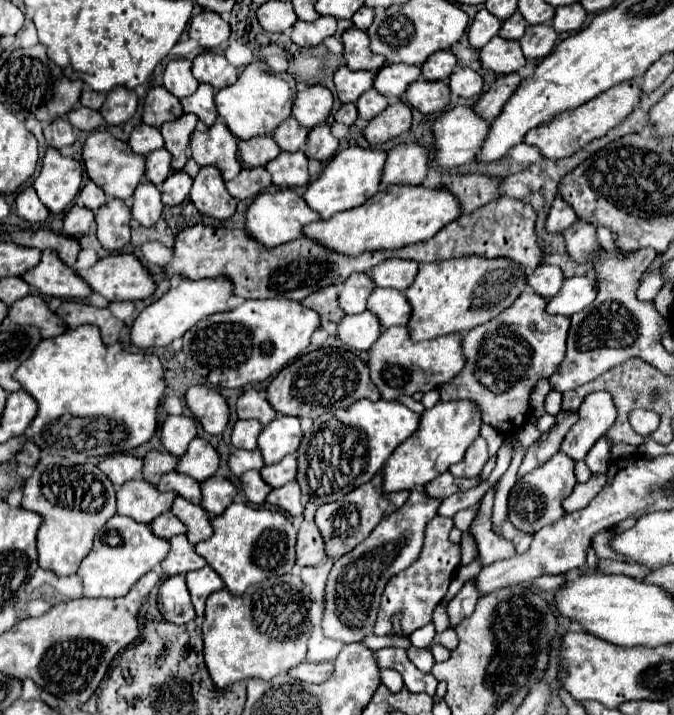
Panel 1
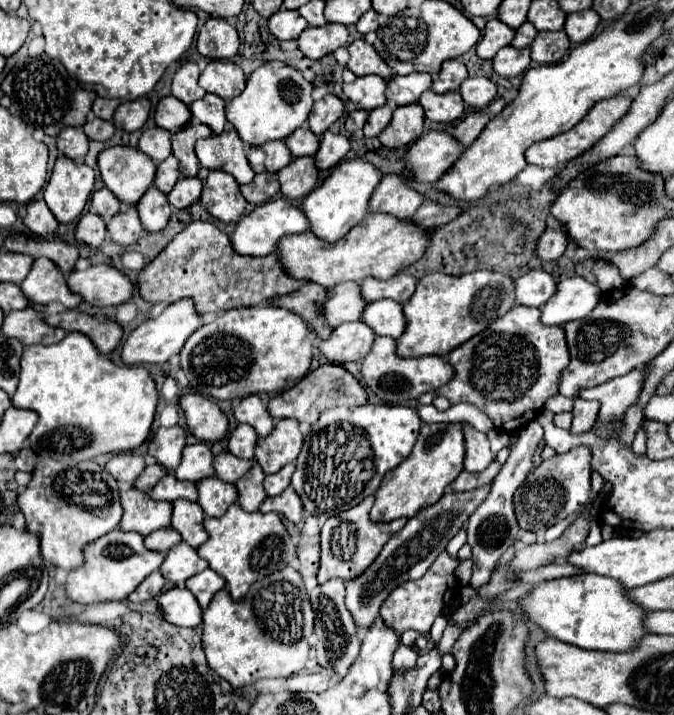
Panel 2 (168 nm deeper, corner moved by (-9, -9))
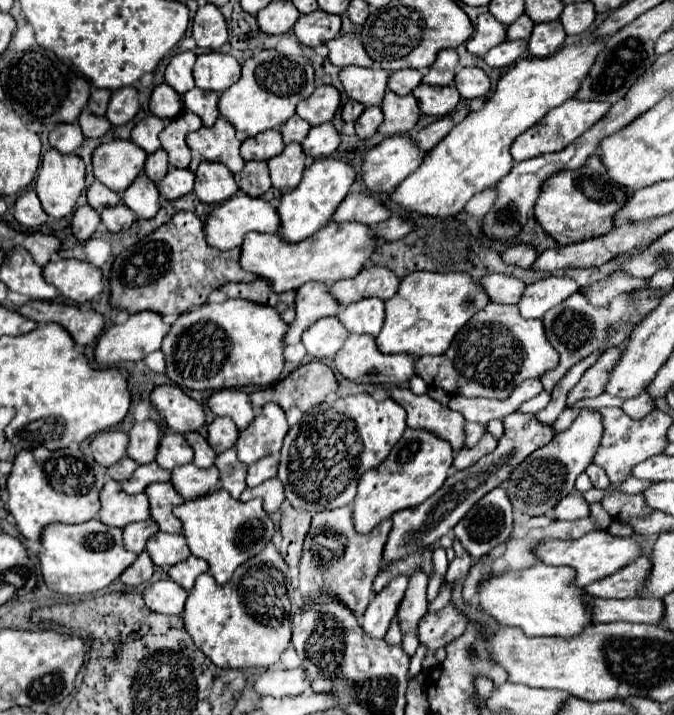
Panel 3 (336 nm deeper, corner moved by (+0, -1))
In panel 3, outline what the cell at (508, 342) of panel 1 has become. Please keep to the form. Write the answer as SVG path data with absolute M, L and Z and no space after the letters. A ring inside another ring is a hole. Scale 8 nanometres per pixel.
M488 303L482 311L478 311L454 337L452 345L442 355L424 355L416 361L416 375L426 381L428 387L442 387L450 395L464 397L488 397L488 399L506 399L516 385L526 379L538 379L544 371L552 371L558 363L556 349L548 343L544 335L544 325L540 319L524 319L518 315L516 305L500 305Z

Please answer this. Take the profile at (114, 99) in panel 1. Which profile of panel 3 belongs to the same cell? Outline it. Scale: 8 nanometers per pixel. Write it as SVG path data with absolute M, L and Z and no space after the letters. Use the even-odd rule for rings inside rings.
M124 87L124 89L118 89L112 93L106 117L112 125L124 125L130 119L134 119L138 109L140 109L138 91L134 87Z

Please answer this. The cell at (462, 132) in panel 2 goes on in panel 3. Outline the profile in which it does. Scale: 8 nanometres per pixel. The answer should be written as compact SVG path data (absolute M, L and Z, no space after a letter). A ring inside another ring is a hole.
M446 115L446 117L442 117L442 119L434 121L432 125L424 127L422 131L418 131L418 133L416 133L416 143L418 143L424 151L430 151L430 149L434 149L434 147L450 133L450 129L452 129L454 125L456 125L456 123L454 123L452 115Z

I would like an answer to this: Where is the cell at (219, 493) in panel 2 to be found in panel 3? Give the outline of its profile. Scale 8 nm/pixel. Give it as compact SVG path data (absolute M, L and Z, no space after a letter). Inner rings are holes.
M194 463L176 467L172 471L172 485L174 489L184 497L184 499L200 499L208 493L212 493L214 489L218 489L220 485L220 475L216 471L216 467L210 469L200 469Z

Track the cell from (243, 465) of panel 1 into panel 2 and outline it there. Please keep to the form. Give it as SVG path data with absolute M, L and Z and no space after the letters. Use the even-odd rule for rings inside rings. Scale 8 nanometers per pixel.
M223 451L213 457L215 477L219 477L221 481L227 481L227 483L235 483L241 475L245 475L245 471L249 471L251 465L253 465L253 461L237 459L235 455L229 455L229 451Z

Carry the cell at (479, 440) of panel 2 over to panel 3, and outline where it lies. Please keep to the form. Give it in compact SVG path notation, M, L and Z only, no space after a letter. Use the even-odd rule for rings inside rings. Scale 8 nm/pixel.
M392 389L388 393L396 403L406 409L406 425L412 429L428 429L434 435L450 441L454 451L464 449L464 423L466 419L458 415L428 395L414 395L410 389Z

